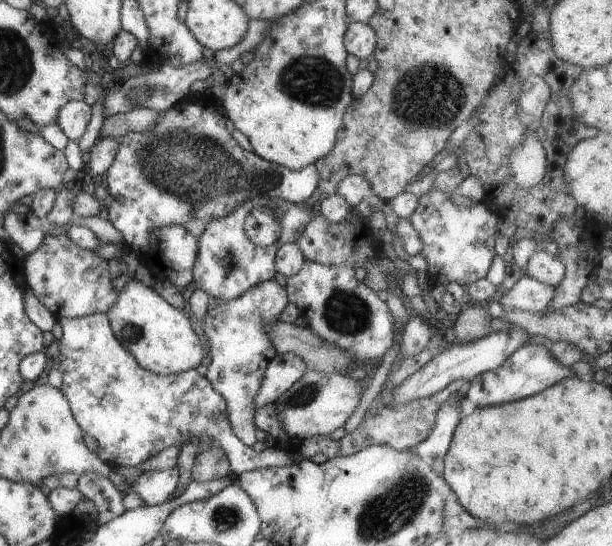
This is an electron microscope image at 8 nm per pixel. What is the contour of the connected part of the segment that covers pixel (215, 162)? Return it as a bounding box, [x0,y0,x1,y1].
[105,94,318,257]

